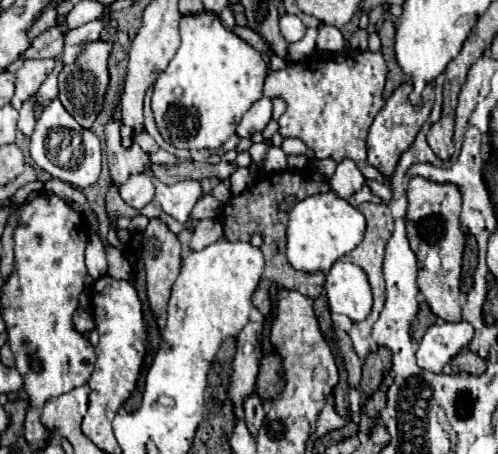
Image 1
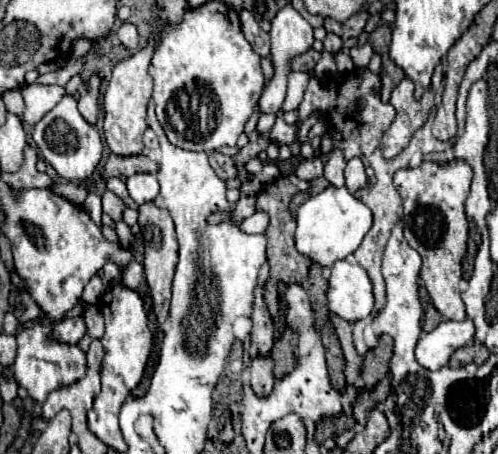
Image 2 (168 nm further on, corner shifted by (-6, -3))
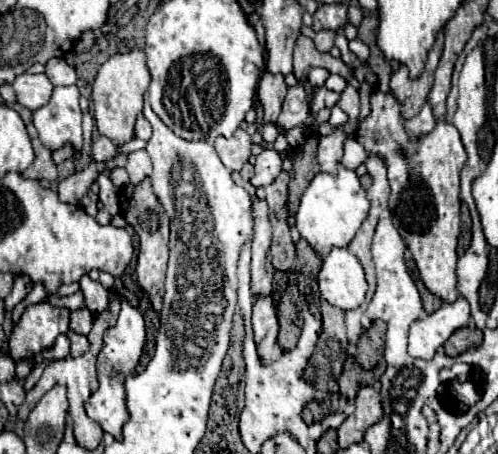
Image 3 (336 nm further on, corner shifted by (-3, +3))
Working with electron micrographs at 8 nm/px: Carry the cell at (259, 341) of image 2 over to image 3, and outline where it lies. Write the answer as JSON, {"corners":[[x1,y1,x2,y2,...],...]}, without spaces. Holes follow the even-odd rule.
{"corners":[[261,199,253,201,255,235,253,235,253,259,251,259,251,293,257,297,271,295,273,265,271,265,271,225,267,219,267,203]]}

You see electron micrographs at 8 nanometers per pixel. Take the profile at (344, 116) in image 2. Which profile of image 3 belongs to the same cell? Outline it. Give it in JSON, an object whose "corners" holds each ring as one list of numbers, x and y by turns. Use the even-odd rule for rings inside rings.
{"corners":[[375,91,375,93,371,93,371,113,369,113,369,117,365,117,359,123,359,129,355,131,355,139,367,149,367,153,377,153,385,159,387,177,389,177,389,185,391,185,389,207,393,213,393,225,397,227,397,231,405,239,405,243,417,263,417,269,421,273,425,287,445,303,457,301,457,273,455,273,457,251,455,249,457,249,457,239,461,233,459,173,467,161,467,153,463,149,459,131,451,123,437,121,437,127,429,135,425,135,421,139,413,139,403,129,399,101,391,93]]}

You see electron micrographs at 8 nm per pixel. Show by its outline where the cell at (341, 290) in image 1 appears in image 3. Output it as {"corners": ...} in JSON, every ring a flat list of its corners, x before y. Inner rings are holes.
{"corners":[[333,249,325,259,319,271,319,289,321,299,327,303,349,311,357,309,365,301,367,281,359,259,349,253,349,249]]}

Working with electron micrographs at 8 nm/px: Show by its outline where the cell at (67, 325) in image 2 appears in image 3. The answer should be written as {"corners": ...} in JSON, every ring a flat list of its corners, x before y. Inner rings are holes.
{"corners":[[37,303,25,309,9,337,9,355,19,361,55,343,61,333,69,333,69,311]]}

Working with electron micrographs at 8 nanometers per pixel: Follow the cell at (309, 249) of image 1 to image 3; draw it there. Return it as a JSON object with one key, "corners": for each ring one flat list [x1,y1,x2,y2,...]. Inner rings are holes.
{"corners":[[339,165,337,175,319,173,305,189,299,209,297,209,297,231,299,235,313,247,319,257,325,257,333,247,347,247,369,213,369,199,365,197,365,189,361,187,355,171]]}

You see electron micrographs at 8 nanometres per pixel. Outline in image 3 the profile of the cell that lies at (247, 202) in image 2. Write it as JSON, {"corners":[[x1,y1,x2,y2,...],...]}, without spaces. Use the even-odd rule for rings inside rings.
{"corners":[[263,149,255,163,255,175,249,181,255,187,271,184,282,171,283,160,274,149]]}

